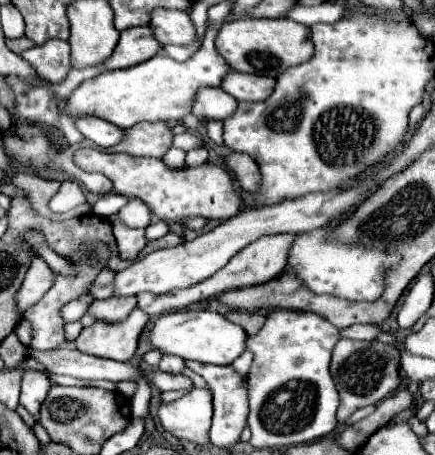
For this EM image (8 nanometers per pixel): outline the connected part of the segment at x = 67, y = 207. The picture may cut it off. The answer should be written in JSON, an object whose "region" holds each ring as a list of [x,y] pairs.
{"region":[[[63,181],[59,193],[49,201],[49,209],[55,213],[65,213],[75,209],[77,205],[85,203],[81,187],[77,181]]]}

